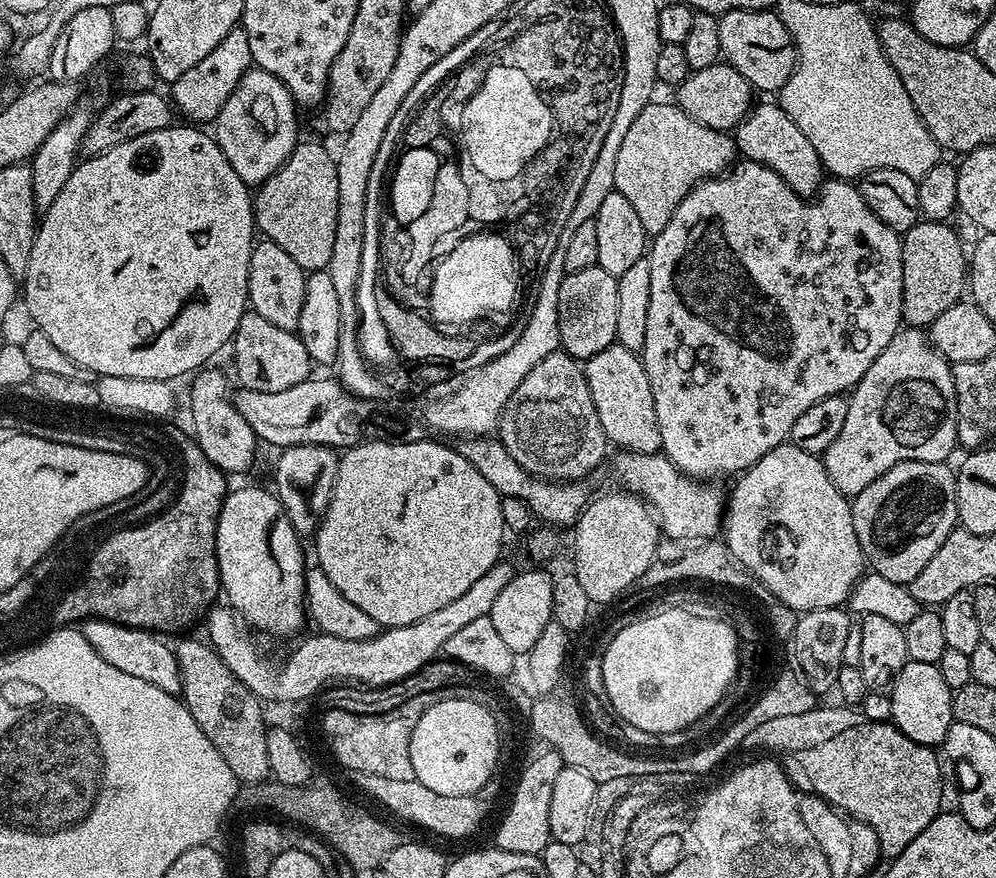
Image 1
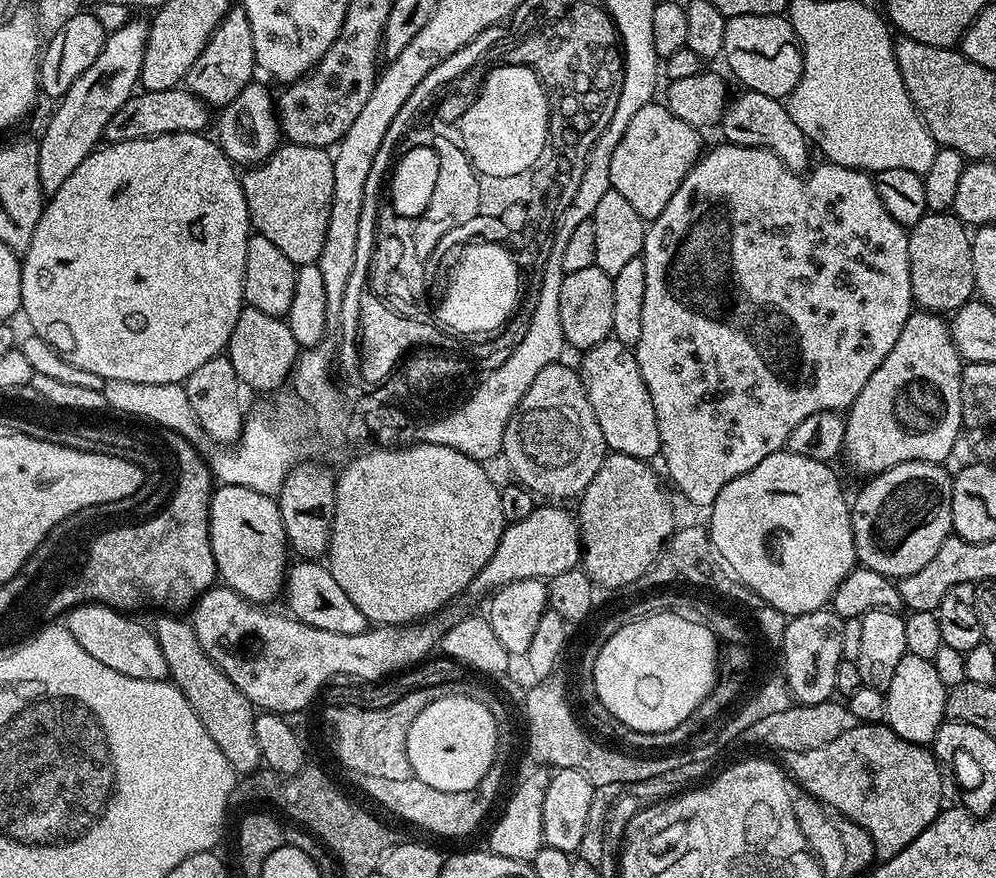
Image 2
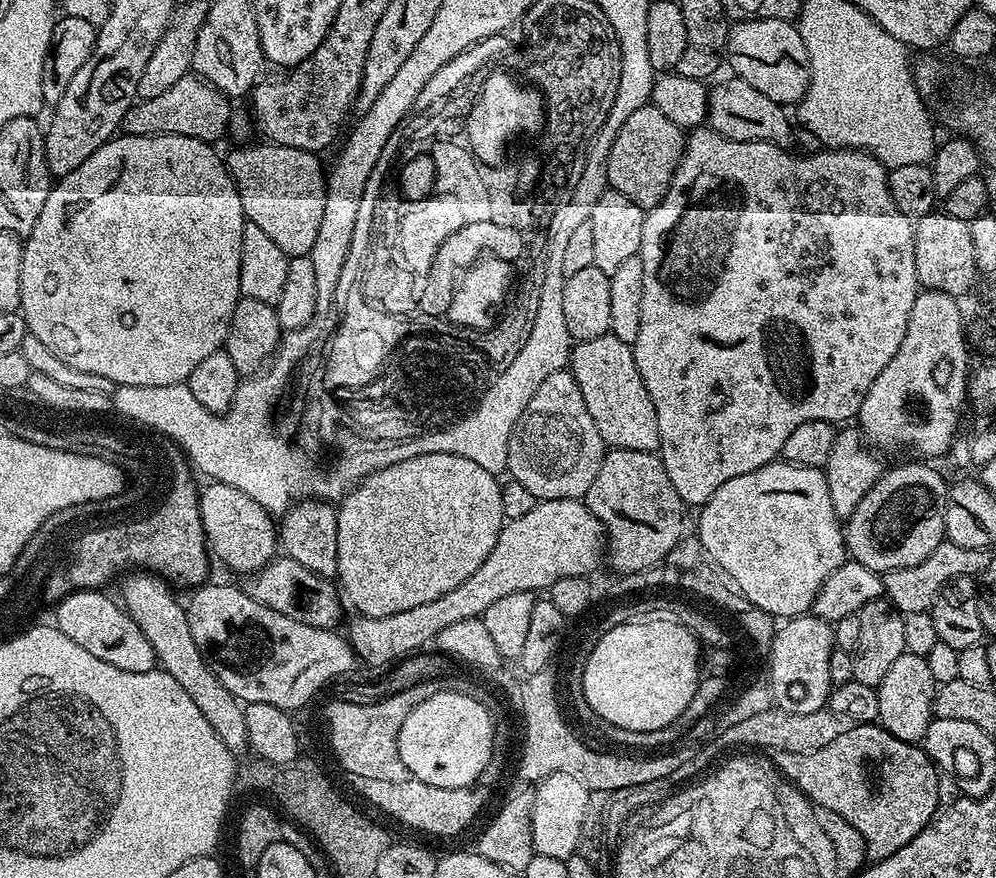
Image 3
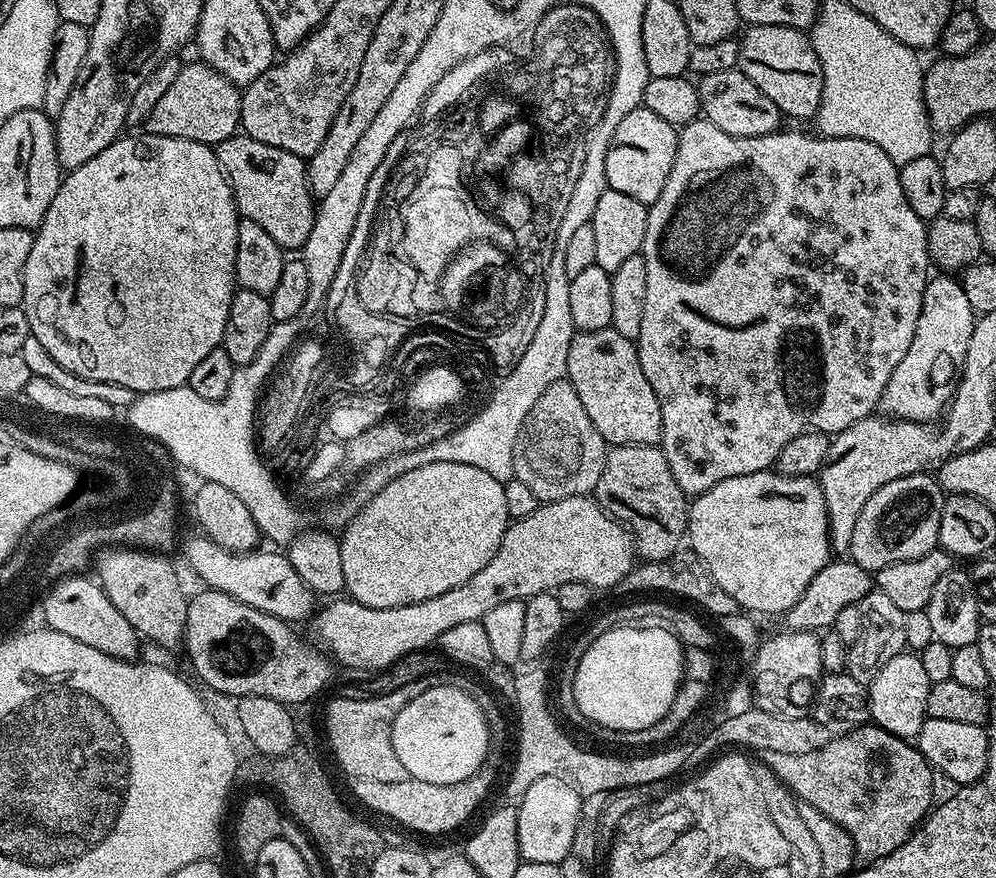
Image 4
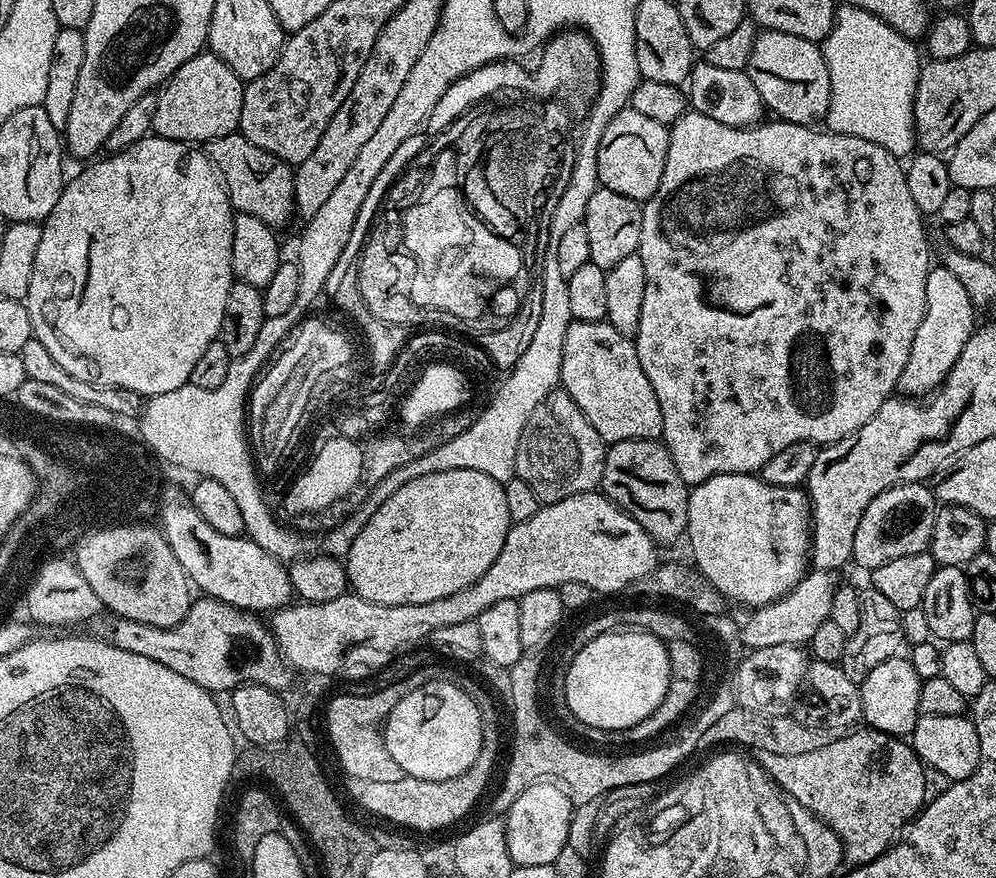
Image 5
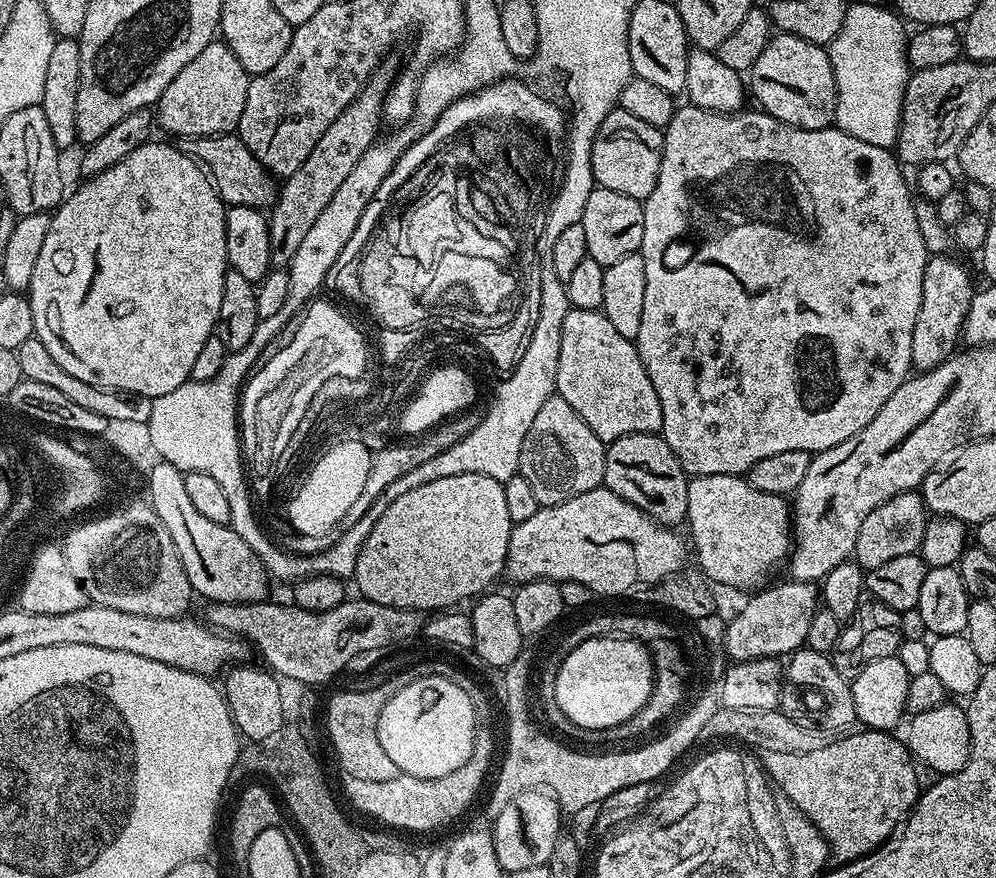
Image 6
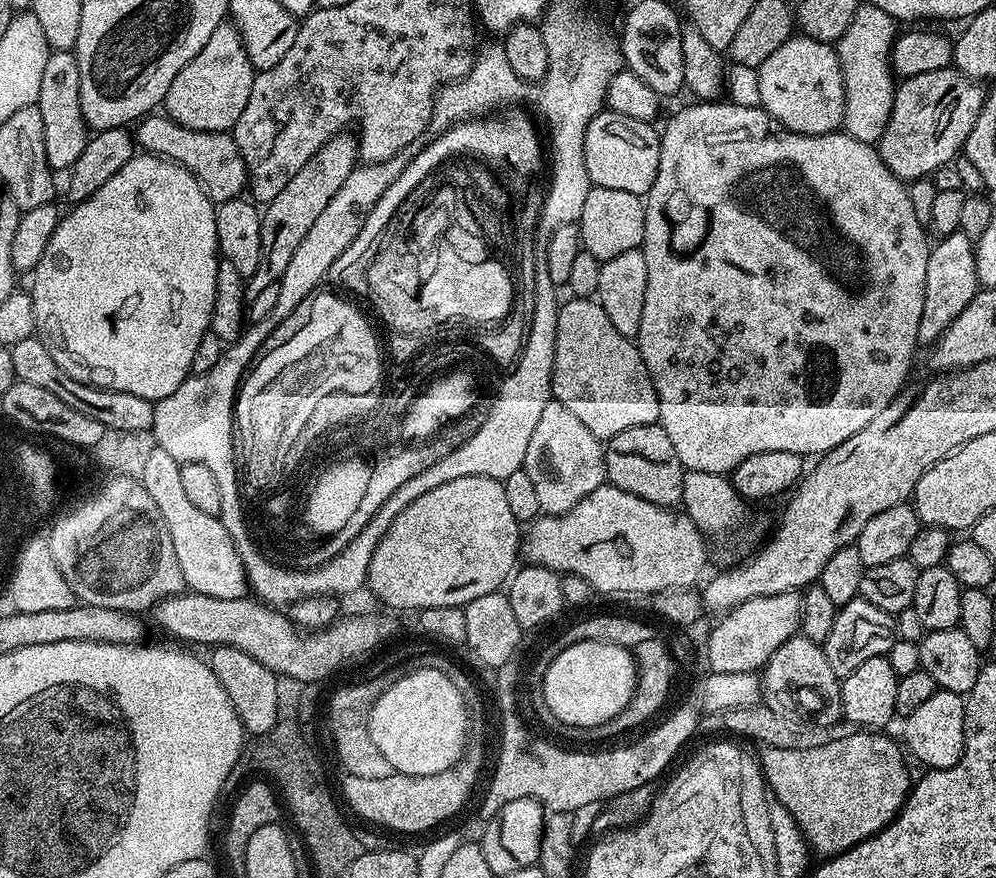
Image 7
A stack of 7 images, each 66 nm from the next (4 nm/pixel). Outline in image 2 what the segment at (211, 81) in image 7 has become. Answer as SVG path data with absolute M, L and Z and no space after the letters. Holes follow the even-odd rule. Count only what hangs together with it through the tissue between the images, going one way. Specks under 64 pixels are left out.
M184 86L157 92L140 90L123 104L114 114L114 118L110 118L103 139L117 144L127 140L145 140L151 136L165 136L171 132L203 133L204 127L208 124L208 113L210 113L209 106Z

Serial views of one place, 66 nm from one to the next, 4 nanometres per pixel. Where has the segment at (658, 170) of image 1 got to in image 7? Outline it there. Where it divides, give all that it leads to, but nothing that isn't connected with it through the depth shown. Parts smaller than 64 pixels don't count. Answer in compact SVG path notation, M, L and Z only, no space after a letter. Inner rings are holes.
M611 110L600 111L584 131L586 174L592 185L606 190L630 190L630 194L641 198L647 197L650 186L654 186L654 178L658 174L660 157L660 132L652 127L647 120L630 118L626 114L618 114Z

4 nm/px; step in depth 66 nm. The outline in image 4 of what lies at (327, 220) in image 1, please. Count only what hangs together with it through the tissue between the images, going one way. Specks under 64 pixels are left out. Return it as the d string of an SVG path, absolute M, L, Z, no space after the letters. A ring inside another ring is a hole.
M237 134L215 145L214 151L232 187L236 210L250 222L258 222L274 242L285 250L303 249L314 227L317 201L308 185L308 165L305 157L290 154L278 146L266 146L254 138Z

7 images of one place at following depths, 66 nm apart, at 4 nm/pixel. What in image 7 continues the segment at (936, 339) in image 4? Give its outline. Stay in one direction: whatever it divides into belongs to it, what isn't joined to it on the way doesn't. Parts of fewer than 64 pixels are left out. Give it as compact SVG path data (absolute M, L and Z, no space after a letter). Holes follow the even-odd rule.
M959 230L948 236L941 236L929 247L926 262L926 294L922 302L922 322L918 322L918 341L931 346L936 339L966 310L966 306L976 297L976 254L974 242Z

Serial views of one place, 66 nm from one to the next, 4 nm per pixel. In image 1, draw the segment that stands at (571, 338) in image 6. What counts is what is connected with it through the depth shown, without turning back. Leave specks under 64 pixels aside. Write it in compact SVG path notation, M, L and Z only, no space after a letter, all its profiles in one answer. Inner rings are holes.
M614 343L583 361L582 367L590 386L590 398L594 398L594 410L598 410L598 422L602 422L609 445L638 454L660 452L662 434L658 434L658 414L654 414L654 394L650 394L650 378L646 378L643 359Z

